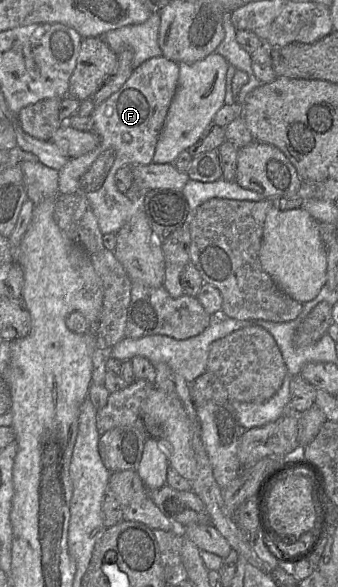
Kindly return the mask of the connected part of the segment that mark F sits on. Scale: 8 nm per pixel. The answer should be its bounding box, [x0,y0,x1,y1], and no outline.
[58,56,178,235]

